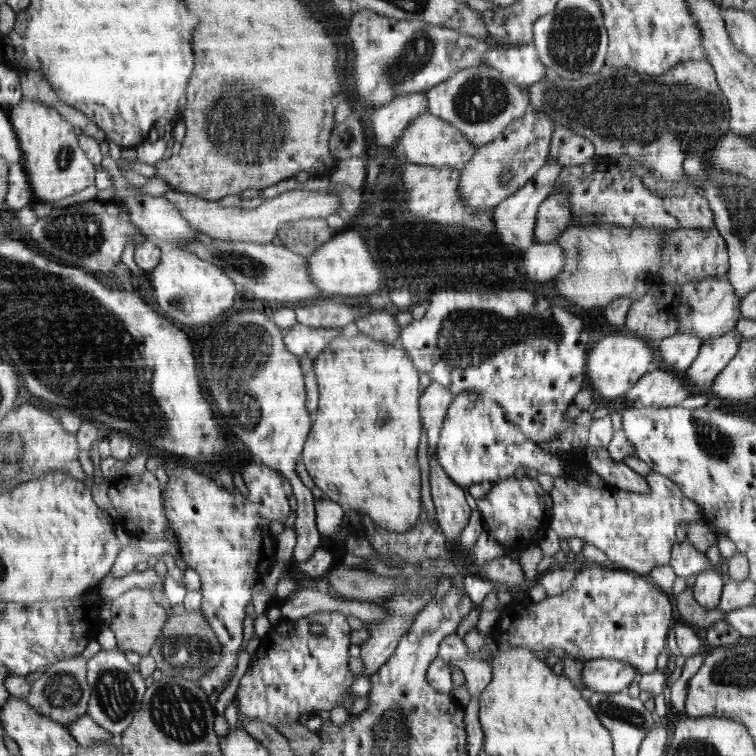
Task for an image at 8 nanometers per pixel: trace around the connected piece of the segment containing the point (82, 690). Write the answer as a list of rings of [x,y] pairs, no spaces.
[[[81,656],[62,659],[50,665],[50,668],[33,682],[33,690],[27,702],[39,713],[66,725],[74,722],[76,718],[86,715],[88,701],[90,701],[90,688],[87,684],[87,660]]]

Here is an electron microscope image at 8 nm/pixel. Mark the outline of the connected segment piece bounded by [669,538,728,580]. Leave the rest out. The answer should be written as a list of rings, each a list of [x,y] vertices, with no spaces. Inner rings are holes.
[[[688,538],[682,543],[676,543],[670,560],[669,566],[673,569],[676,576],[688,577],[702,575],[705,571],[716,571],[722,576],[723,580],[726,576],[725,566],[721,564],[713,564],[706,556],[694,548]]]

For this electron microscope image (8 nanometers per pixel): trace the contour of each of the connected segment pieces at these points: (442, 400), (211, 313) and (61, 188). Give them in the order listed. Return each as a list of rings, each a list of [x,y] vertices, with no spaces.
[[[430,381],[430,385],[424,388],[420,396],[422,424],[426,426],[428,436],[428,454],[436,453],[440,430],[448,412],[448,406],[453,401],[454,395],[436,381]]]
[[[181,245],[164,247],[161,260],[152,272],[152,286],[159,304],[160,312],[170,316],[174,322],[182,322],[186,326],[204,326],[224,314],[236,298],[236,286],[226,272],[210,264],[206,260],[200,260],[194,252],[182,250]]]
[[[22,98],[21,104],[10,110],[9,118],[20,142],[22,165],[34,192],[33,201],[53,205],[94,184],[93,161],[81,149],[80,138],[74,134],[72,124],[54,108]]]

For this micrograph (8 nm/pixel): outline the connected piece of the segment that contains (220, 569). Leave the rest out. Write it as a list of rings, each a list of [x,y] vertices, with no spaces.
[[[257,461],[244,465],[240,473],[249,490],[248,496],[242,495],[237,487],[234,494],[232,491],[224,490],[224,486],[220,488],[209,473],[184,467],[173,467],[170,470],[169,480],[162,493],[163,503],[166,504],[166,516],[169,518],[175,538],[179,543],[177,554],[188,568],[192,568],[200,575],[200,581],[202,581],[200,590],[203,597],[200,610],[210,624],[214,635],[218,637],[218,643],[222,649],[220,662],[197,682],[210,695],[224,690],[228,686],[225,681],[232,677],[236,670],[238,650],[244,640],[243,623],[247,616],[245,609],[252,595],[251,589],[271,572],[272,565],[278,564],[277,545],[281,541],[281,536],[274,535],[274,528],[270,528],[270,522],[279,520],[286,524],[286,521],[290,520],[290,512],[294,512],[294,508],[290,508],[290,500],[294,500],[294,486],[290,484],[285,473]]]

